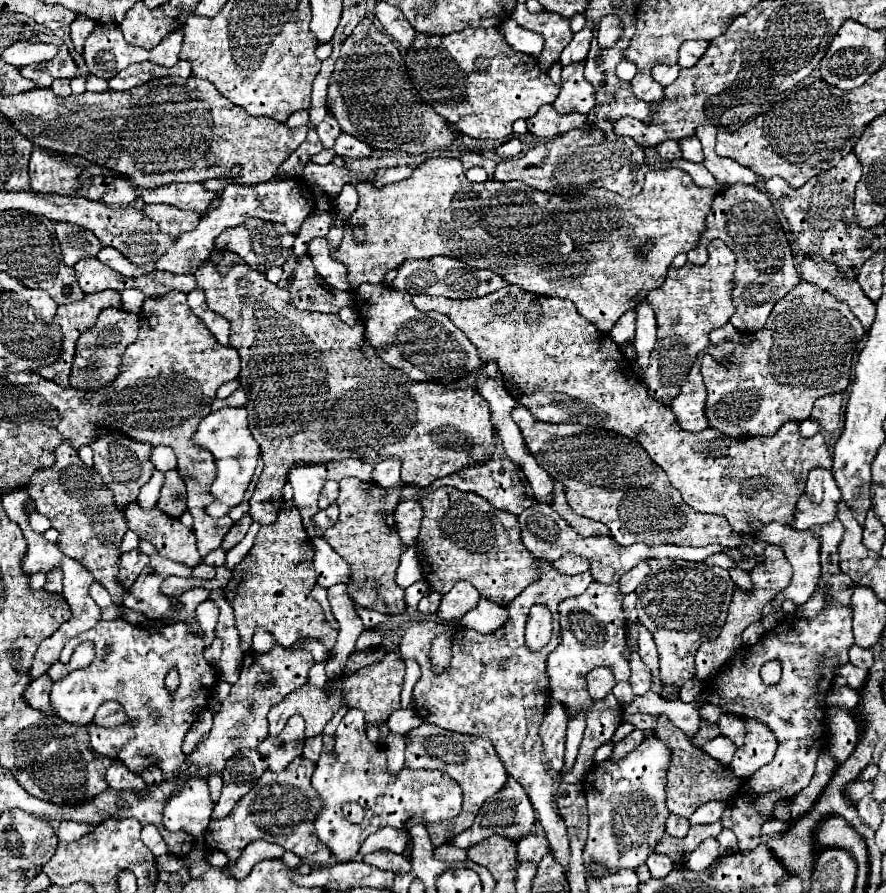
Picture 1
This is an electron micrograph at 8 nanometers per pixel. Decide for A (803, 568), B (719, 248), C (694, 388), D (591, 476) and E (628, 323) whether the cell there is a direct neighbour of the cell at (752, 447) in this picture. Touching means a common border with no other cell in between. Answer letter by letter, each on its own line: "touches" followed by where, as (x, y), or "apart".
A: touches (772, 522)
B: touches (645, 386)
C: touches (681, 426)
D: touches (648, 456)
E: touches (614, 341)

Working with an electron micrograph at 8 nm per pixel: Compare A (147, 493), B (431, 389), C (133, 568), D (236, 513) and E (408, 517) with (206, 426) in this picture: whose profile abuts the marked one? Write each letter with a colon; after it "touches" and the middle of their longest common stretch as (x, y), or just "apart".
A: apart
B: touches (250, 430)
C: apart
D: touches (240, 503)
E: apart

